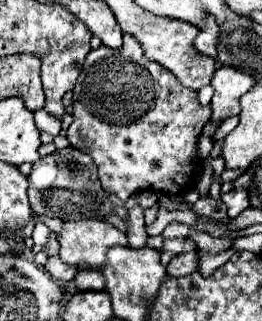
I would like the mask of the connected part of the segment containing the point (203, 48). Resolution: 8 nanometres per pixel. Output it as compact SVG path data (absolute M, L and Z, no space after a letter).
M207 18L205 26L199 30L199 36L195 38L195 48L203 56L211 56L217 62L217 36L219 26L213 22L213 18Z

